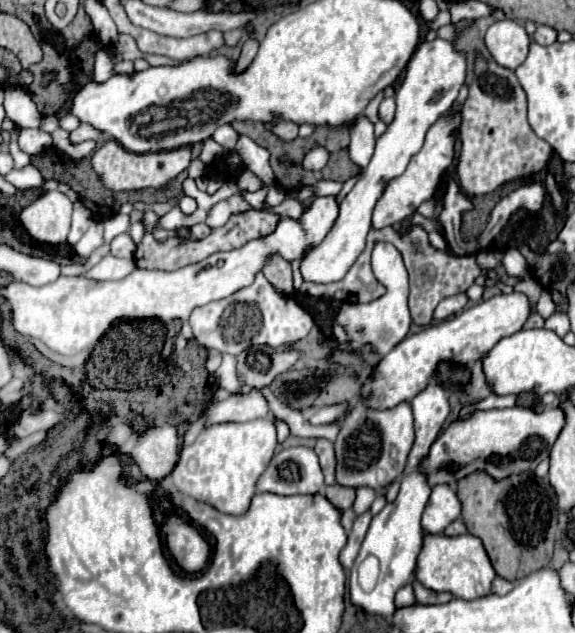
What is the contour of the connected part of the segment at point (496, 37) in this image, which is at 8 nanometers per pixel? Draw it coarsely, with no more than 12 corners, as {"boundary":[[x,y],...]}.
{"boundary":[[494,21],[486,47],[502,67],[516,69],[528,53],[522,23]]}

